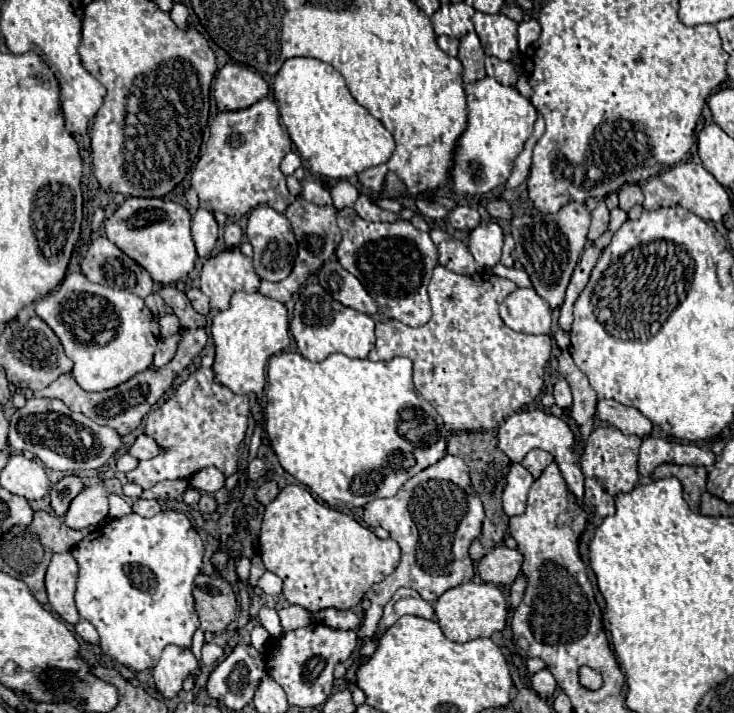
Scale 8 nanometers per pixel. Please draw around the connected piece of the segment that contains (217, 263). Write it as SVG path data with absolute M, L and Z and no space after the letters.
M228 248L208 258L200 272L200 290L210 298L210 306L216 310L226 310L234 292L256 292L258 288L260 278L252 268L252 260L238 248Z

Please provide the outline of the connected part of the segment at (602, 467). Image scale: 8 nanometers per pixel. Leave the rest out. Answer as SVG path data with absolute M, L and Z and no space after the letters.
M602 426L592 432L592 436L586 442L584 454L580 458L580 470L584 474L584 506L596 514L596 516L612 516L616 512L614 508L614 494L618 492L630 492L638 482L638 448L642 444L642 438L638 436L626 436L618 428Z

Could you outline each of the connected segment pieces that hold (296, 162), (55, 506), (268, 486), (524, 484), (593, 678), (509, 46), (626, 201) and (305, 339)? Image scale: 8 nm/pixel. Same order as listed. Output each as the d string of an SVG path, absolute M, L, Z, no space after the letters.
M290 152L284 160L282 160L282 172L288 176L288 174L294 174L294 170L296 168L300 168L302 166L302 160L300 160L300 156L296 154L296 152Z
M64 476L62 480L58 480L52 490L50 490L50 504L52 510L56 512L56 516L64 516L70 502L82 492L84 482L78 476Z
M266 480L266 482L256 490L256 500L266 506L266 504L270 504L270 502L278 496L278 492L280 492L278 484L276 484L274 480Z
M512 464L508 474L508 484L502 496L502 508L506 516L518 516L526 510L526 496L534 478L522 464Z
M582 666L578 676L580 676L578 680L580 680L582 688L586 688L586 690L600 690L600 686L602 686L602 674L598 670Z
M476 12L472 22L486 56L496 56L500 60L512 60L518 56L518 24L514 20L504 14Z
M626 184L626 186L622 186L618 190L618 198L620 198L620 208L624 212L628 212L632 206L644 202L644 194L642 194L642 188L638 184Z
M306 284L294 304L294 340L300 354L312 362L322 362L334 352L350 358L366 358L374 346L374 320L332 300L320 284Z

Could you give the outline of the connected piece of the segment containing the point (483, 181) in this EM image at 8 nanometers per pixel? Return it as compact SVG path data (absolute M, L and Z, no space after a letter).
M484 78L474 84L466 84L464 88L468 96L468 124L456 140L450 188L454 194L480 196L502 186L510 178L514 160L524 150L524 144L532 134L536 110L516 88L502 86L494 78Z

